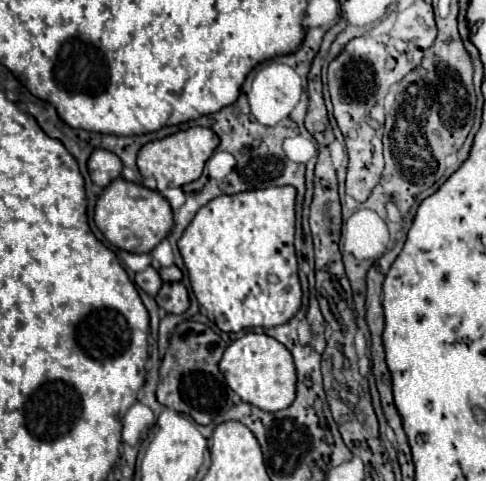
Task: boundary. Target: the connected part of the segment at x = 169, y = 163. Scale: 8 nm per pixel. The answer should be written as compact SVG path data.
M196 126L190 130L178 132L174 136L168 136L164 140L150 142L138 154L140 174L144 178L152 176L158 182L160 192L170 186L184 186L184 184L194 182L202 176L204 164L212 156L212 152L218 148L218 144L220 144L220 138L210 128L204 128L204 126Z

